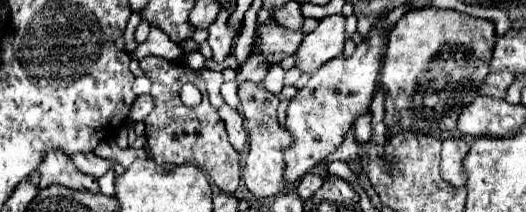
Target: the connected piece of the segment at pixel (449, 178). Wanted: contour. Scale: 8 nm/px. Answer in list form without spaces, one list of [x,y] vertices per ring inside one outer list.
[[[446,139],[442,143],[442,161],[440,161],[440,175],[442,181],[450,183],[452,187],[466,185],[466,175],[462,173],[462,159],[466,157],[470,145],[464,139]]]

